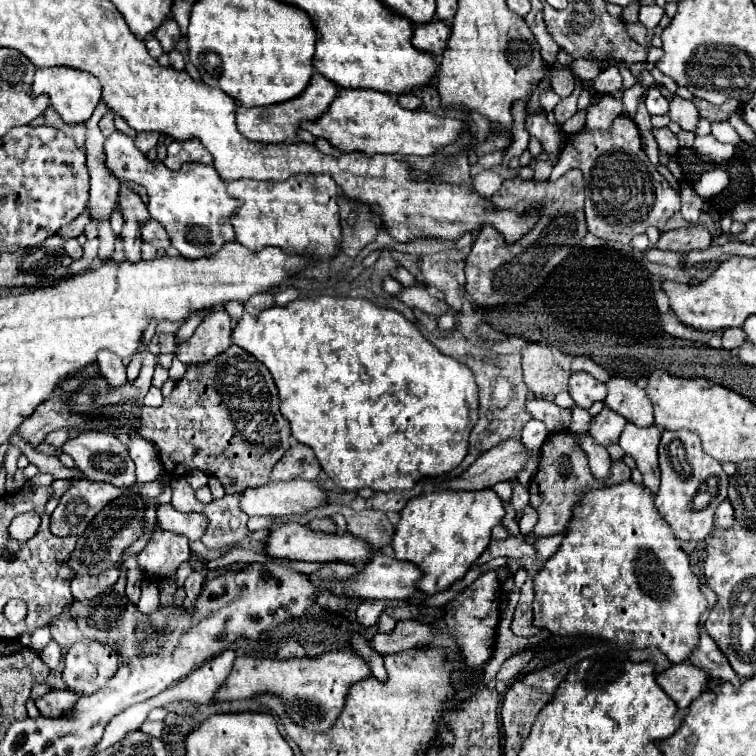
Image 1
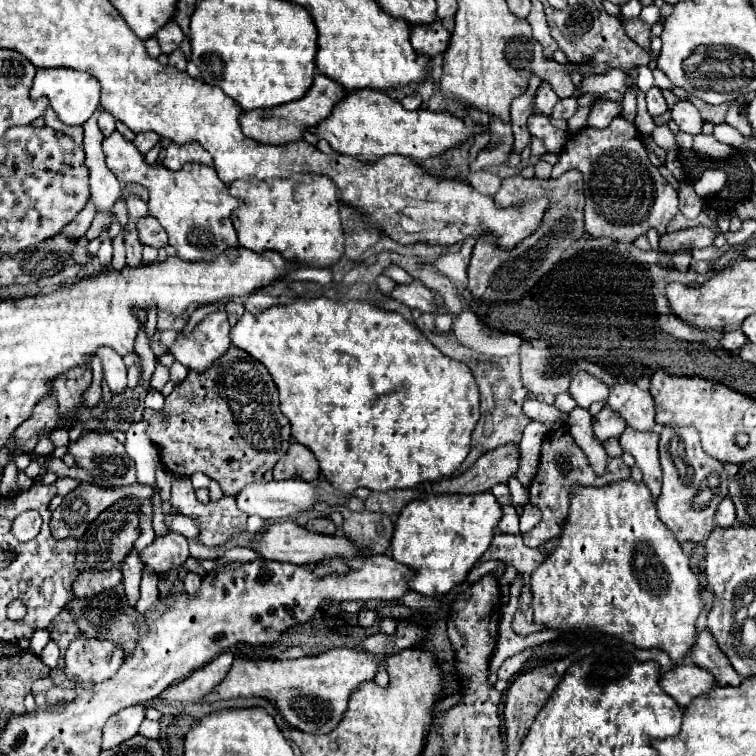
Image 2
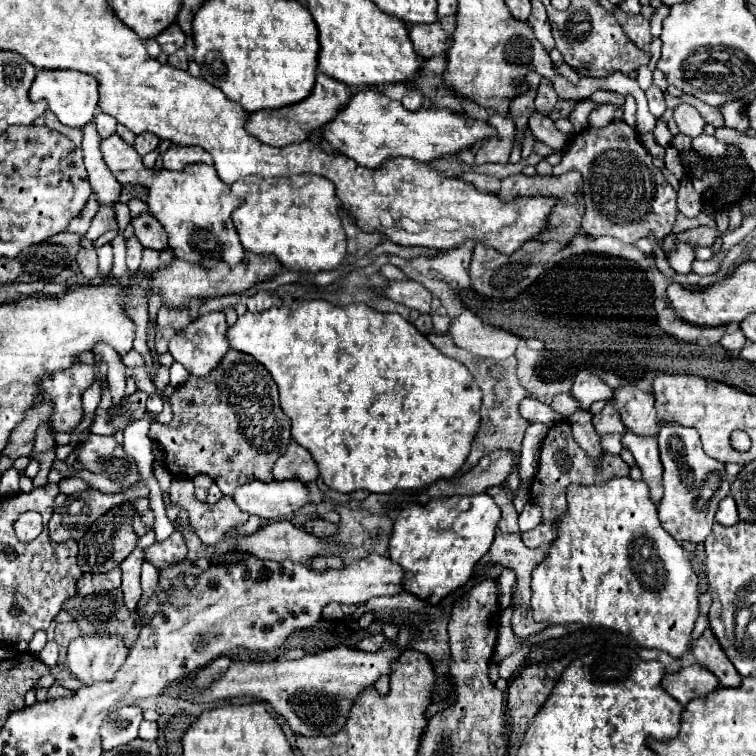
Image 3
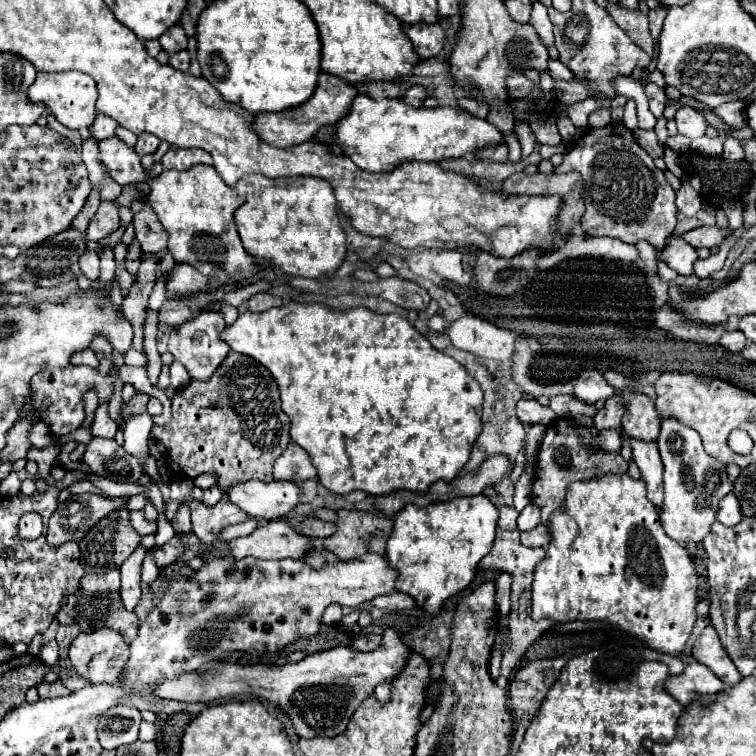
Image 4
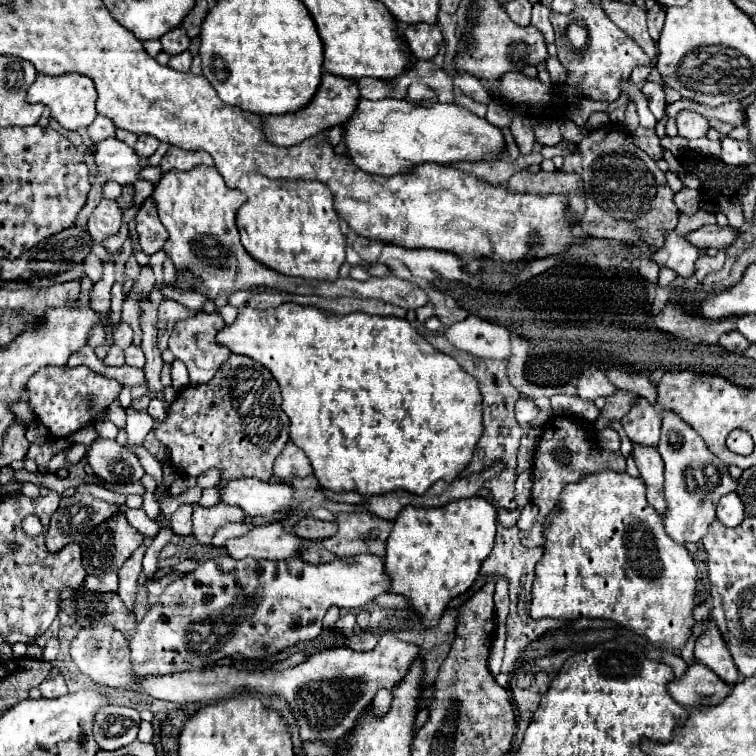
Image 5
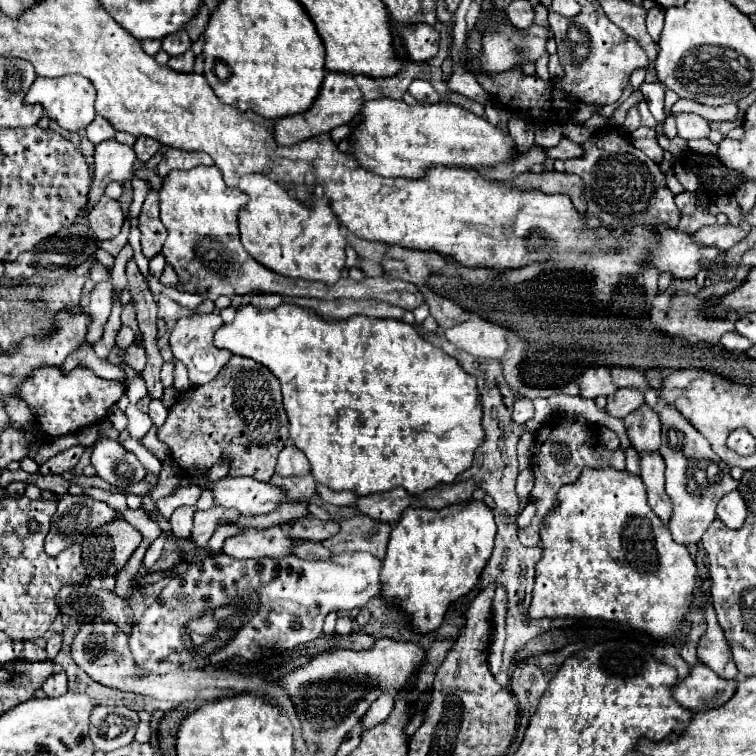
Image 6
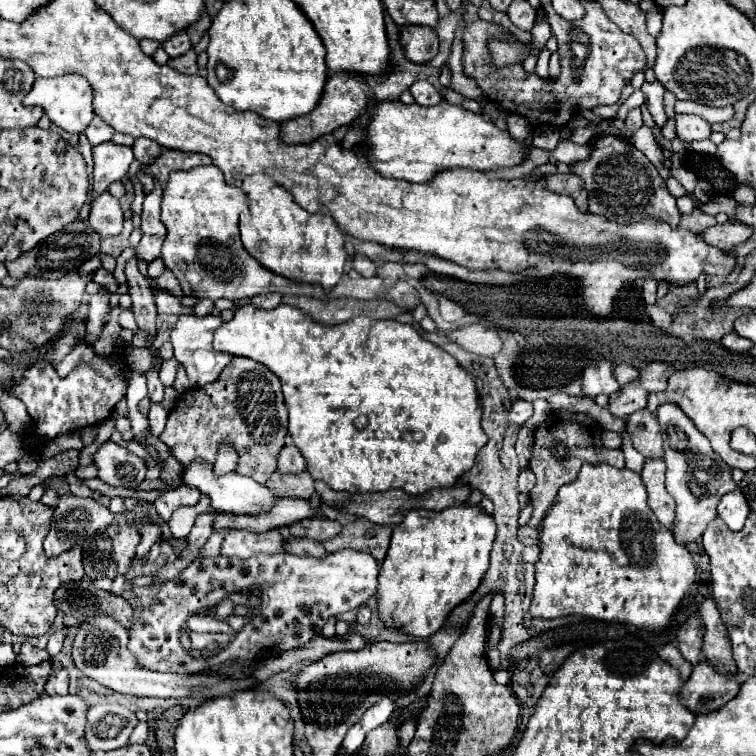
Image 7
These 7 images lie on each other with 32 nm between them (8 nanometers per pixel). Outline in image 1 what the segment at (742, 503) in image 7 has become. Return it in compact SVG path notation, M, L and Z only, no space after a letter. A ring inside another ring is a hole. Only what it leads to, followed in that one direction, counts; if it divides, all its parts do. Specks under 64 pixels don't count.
M724 500L714 514L714 526L724 530L724 528L730 528L732 522L734 522L734 508L732 508L730 500Z

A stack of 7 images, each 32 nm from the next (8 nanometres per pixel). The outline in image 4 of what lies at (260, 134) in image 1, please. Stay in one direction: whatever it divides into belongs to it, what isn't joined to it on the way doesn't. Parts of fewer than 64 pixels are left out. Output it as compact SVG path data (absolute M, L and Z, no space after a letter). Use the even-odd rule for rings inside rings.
M320 74L318 86L312 94L312 98L308 102L304 102L300 108L292 108L288 112L264 112L258 114L256 118L256 126L254 130L262 136L262 140L266 140L268 144L274 144L278 148L284 146L294 146L300 142L310 140L322 126L334 126L336 120L344 118L344 114L348 112L348 108L352 108L352 100L358 96L358 90L354 84L344 84L344 80L336 80L336 76L328 76L328 74Z

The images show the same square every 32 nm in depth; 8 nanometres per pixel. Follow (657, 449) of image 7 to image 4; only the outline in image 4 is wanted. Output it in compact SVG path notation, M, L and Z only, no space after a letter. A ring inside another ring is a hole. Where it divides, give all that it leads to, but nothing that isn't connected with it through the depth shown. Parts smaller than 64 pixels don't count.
M620 390L626 402L626 414L622 416L622 428L626 436L644 440L644 442L656 442L660 434L660 414L654 408L654 402L632 390Z

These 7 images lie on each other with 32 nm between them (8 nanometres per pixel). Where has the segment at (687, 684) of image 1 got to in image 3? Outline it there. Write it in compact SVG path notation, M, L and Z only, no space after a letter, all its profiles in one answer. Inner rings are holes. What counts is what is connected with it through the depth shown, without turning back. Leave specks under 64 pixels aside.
M692 664L676 674L668 674L662 686L672 698L676 698L682 706L686 706L694 698L706 698L710 692L720 688L720 682L704 666Z

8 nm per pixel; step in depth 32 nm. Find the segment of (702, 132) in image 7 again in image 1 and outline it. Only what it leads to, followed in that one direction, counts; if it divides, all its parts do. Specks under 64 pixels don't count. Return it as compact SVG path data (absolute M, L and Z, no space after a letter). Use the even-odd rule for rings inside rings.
M674 96L672 104L670 104L670 112L668 112L668 114L670 114L670 120L672 120L672 122L676 122L682 130L696 132L700 116L698 116L698 110L696 110L696 106L694 106L692 102L682 100L680 96Z

